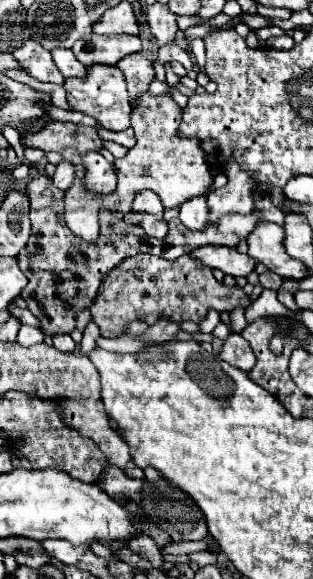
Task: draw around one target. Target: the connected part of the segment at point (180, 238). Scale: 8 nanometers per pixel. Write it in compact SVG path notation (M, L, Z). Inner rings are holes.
M36 174L28 184L28 198L30 198L30 222L32 222L32 234L24 248L24 252L18 256L18 264L28 278L26 288L22 290L22 298L28 306L28 310L40 320L40 330L46 336L58 336L58 334L70 334L76 326L76 314L84 308L90 308L90 304L98 296L98 288L102 282L102 276L110 272L110 268L116 268L126 256L136 254L154 254L162 256L166 260L174 260L182 254L188 254L194 248L206 246L206 244L218 244L218 246L238 246L242 238L246 238L254 224L258 222L258 214L228 214L220 218L218 224L208 224L204 232L192 232L188 230L180 220L170 222L170 232L166 238L150 238L144 234L140 222L140 216L136 214L120 214L120 212L100 212L100 238L96 242L84 242L74 236L66 224L64 224L64 192L54 186L54 182L48 176Z

